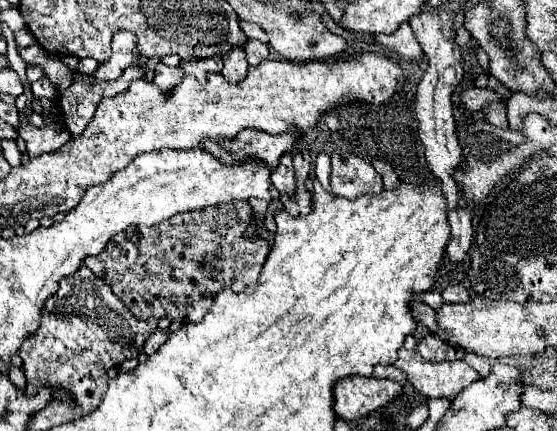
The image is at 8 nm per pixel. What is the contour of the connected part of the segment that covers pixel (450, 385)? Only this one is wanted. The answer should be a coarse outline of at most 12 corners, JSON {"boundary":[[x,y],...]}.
{"boundary":[[401,348],[395,366],[427,398],[453,402],[479,380],[465,360],[427,362]]}

